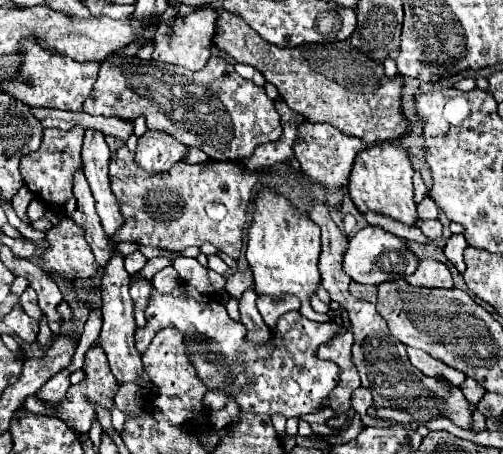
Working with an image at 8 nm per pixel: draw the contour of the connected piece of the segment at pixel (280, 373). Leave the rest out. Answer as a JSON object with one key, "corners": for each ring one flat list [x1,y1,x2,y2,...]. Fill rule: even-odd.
{"corners":[[182,282,172,294,158,294,152,288,146,318,148,324,136,330,138,352,146,352,150,340,162,328,178,328,186,336,186,346,200,378,204,378,212,390,222,388,228,396,234,394,242,412,302,418,304,414,316,412,322,406,322,400,338,384,338,366,316,358,322,340,330,340,342,330,334,322,318,324,306,320,300,312,288,312,276,326,278,346,270,348,270,342,256,346,246,340,244,324,234,322,220,302,212,300,210,295,200,294,186,282]]}

